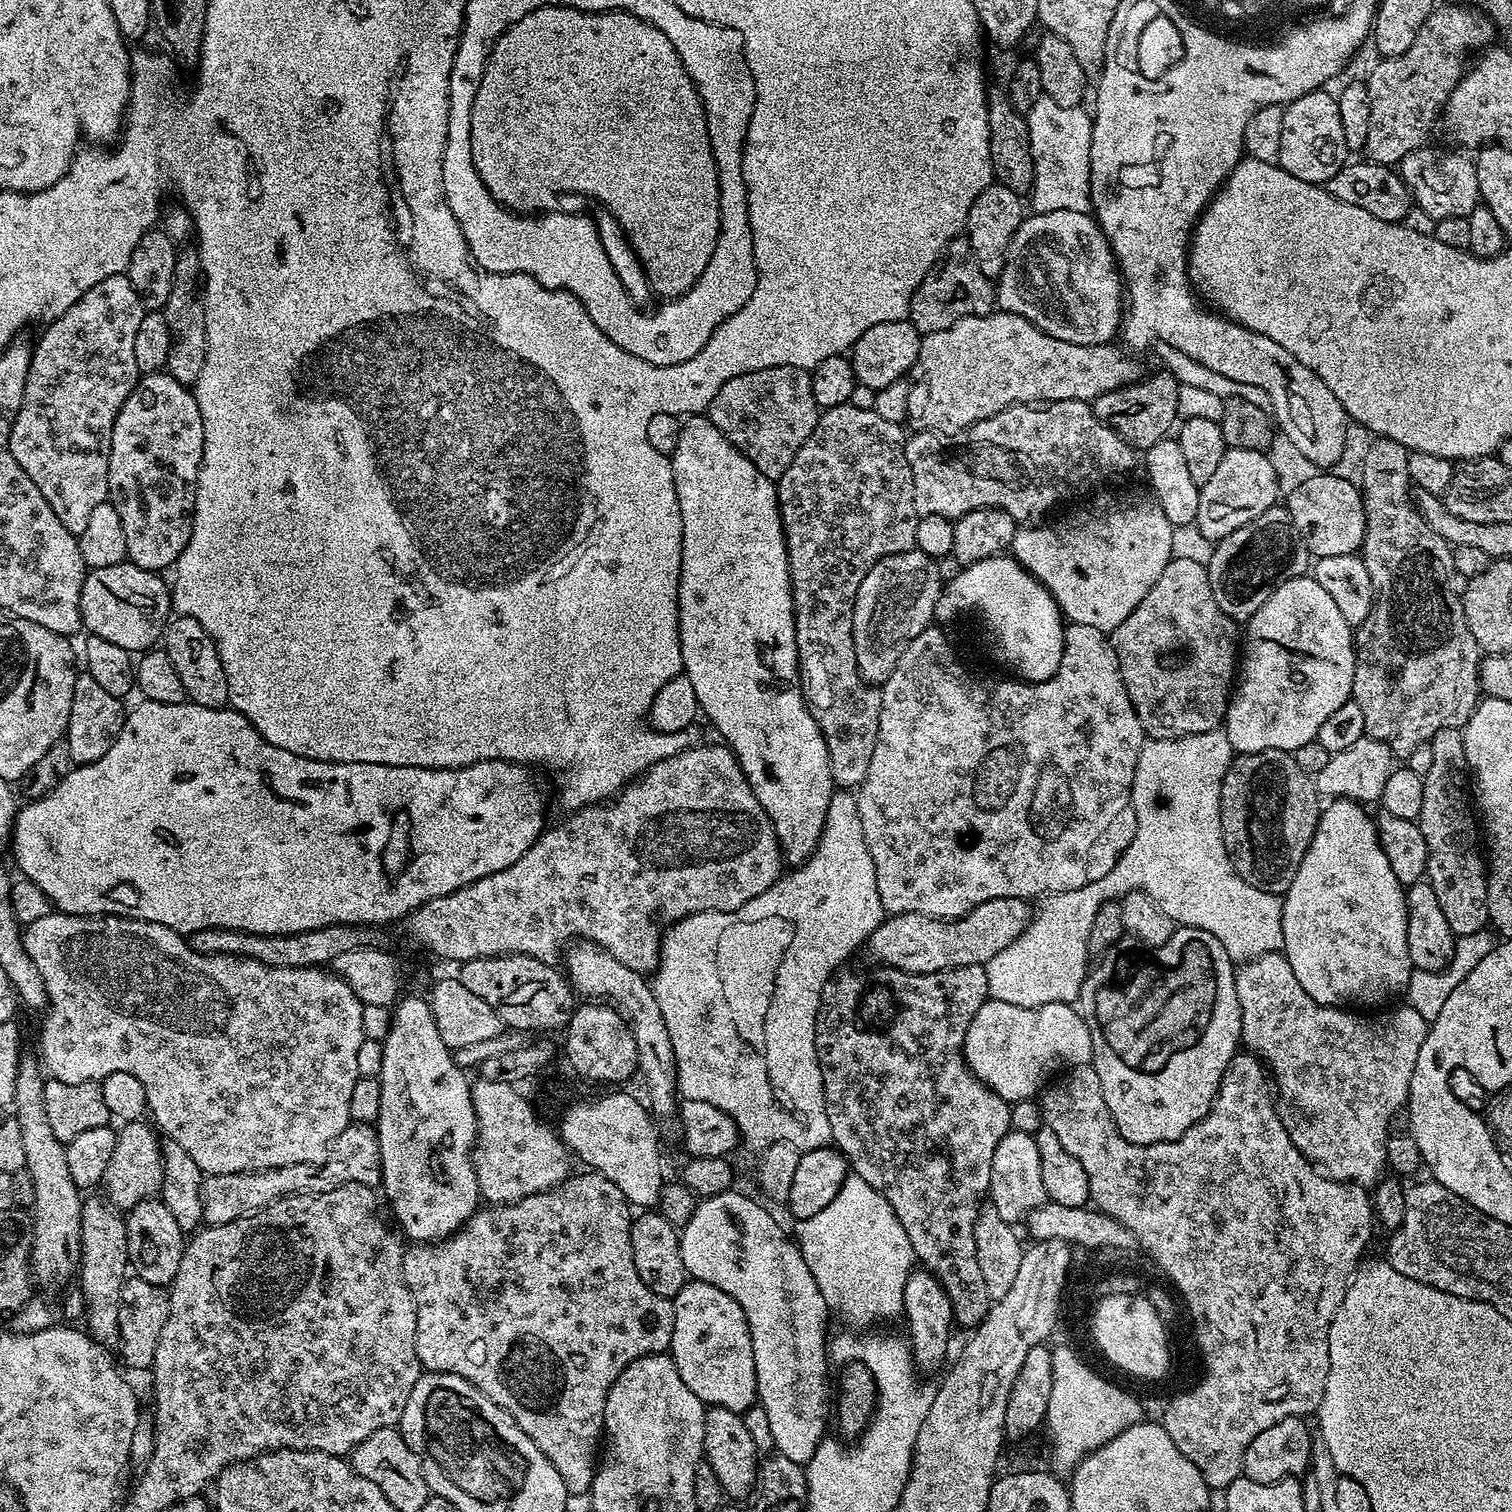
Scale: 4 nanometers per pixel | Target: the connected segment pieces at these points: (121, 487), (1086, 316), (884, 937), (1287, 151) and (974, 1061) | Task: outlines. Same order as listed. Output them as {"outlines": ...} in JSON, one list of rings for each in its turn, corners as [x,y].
{"outlines":[[[[167,371],[149,372],[141,375],[136,381],[134,390],[122,402],[122,410],[118,410],[118,418],[114,418],[112,427],[112,438],[107,445],[108,449],[108,499],[107,503],[118,510],[118,519],[122,521],[122,531],[126,537],[126,550],[128,551],[128,560],[137,564],[142,570],[147,572],[163,573],[164,568],[171,569],[176,560],[186,550],[186,542],[190,542],[192,533],[192,514],[196,510],[196,479],[200,473],[200,463],[202,462],[202,450],[204,449],[204,427],[202,426],[202,414],[198,410],[198,402],[191,387],[179,384],[179,382],[169,376]]],[[[1087,212],[1025,215],[994,287],[999,311],[1018,314],[1062,342],[1107,344],[1121,331],[1126,311],[1124,281],[1104,232]]],[[[990,898],[986,902],[976,904],[957,920],[943,920],[926,914],[892,914],[881,922],[866,941],[866,949],[873,956],[877,965],[886,968],[897,968],[903,972],[914,974],[934,974],[942,970],[950,970],[958,966],[987,966],[994,954],[1002,954],[1010,942],[1014,942],[1026,930],[1034,915],[1033,905],[1025,898]]],[[[1328,90],[1307,92],[1302,94],[1302,98],[1292,100],[1286,105],[1282,118],[1282,150],[1278,161],[1281,168],[1294,174],[1294,178],[1302,178],[1302,182],[1324,186],[1330,178],[1334,178],[1334,174],[1338,174],[1338,170],[1344,168],[1349,156],[1350,149],[1346,146],[1346,134],[1342,131],[1342,117],[1338,114],[1338,102],[1333,93],[1328,93]]],[[[989,998],[966,1030],[964,1061],[1003,1100],[1030,1100],[1049,1083],[1051,1072],[1091,1065],[1092,1039],[1084,1017],[1072,1004],[1027,1008]]]]}

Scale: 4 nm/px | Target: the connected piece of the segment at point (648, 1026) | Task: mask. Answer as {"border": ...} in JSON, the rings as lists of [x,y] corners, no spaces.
{"border":[[[589,940],[569,943],[562,964],[566,969],[566,977],[572,991],[577,997],[587,998],[592,1002],[606,998],[607,1003],[623,1016],[625,1024],[634,1034],[636,1067],[639,1079],[644,1079],[644,1088],[648,1091],[647,1107],[653,1117],[675,1117],[678,1112],[678,1089],[674,1046],[670,1046],[670,1032],[666,1030],[666,1020],[662,1018],[662,1010],[658,1010],[658,998],[654,998],[651,983],[641,973],[630,970],[630,966],[622,966],[622,962],[618,962],[616,958]]]}

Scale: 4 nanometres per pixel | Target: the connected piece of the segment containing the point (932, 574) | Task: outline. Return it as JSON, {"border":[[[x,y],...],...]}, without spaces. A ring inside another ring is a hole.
{"border":[[[899,552],[893,556],[887,556],[878,561],[876,565],[862,578],[862,586],[858,586],[858,594],[854,602],[854,650],[861,678],[866,684],[882,686],[890,678],[894,666],[898,666],[898,658],[926,630],[936,615],[936,603],[942,591],[942,579],[940,580],[941,565],[931,560],[926,554],[917,552]]]}

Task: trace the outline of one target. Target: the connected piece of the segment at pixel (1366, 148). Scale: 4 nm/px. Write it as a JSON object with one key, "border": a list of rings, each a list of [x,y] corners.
{"border":[[[1441,3],[1439,6],[1433,8],[1430,18],[1426,18],[1426,22],[1422,22],[1422,30],[1418,30],[1418,38],[1414,38],[1413,44],[1410,45],[1410,50],[1406,50],[1401,56],[1385,56],[1377,59],[1378,62],[1373,66],[1372,73],[1370,73],[1369,76],[1366,76],[1368,93],[1370,94],[1370,134],[1366,134],[1366,142],[1364,143],[1362,152],[1363,155],[1368,155],[1365,157],[1367,157],[1371,163],[1396,166],[1399,165],[1406,154],[1410,154],[1416,148],[1425,147],[1427,140],[1424,139],[1427,138],[1428,131],[1430,131],[1435,124],[1438,124],[1438,121],[1442,116],[1444,105],[1447,104],[1450,94],[1456,88],[1456,83],[1459,82],[1460,77],[1463,76],[1466,71],[1464,52],[1470,51],[1471,48],[1476,48],[1475,50],[1483,49],[1485,45],[1489,43],[1487,40],[1491,38],[1492,32],[1494,36],[1494,25],[1483,12],[1471,6],[1465,6],[1465,8],[1463,8],[1460,4],[1443,4],[1444,3]]]}

